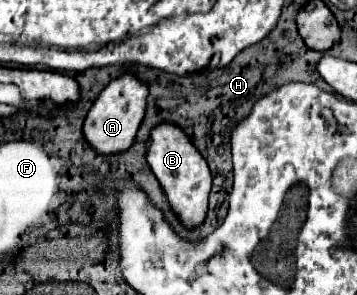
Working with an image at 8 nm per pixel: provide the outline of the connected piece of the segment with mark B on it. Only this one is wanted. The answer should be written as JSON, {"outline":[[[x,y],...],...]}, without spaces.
{"outline":[[[170,122],[156,124],[150,132],[150,146],[146,152],[146,160],[152,172],[156,174],[156,178],[160,180],[170,200],[170,206],[180,216],[182,224],[186,228],[200,226],[208,210],[208,194],[212,188],[212,176],[210,176],[210,168],[206,160],[196,150],[190,136],[176,124],[170,124]]]}

